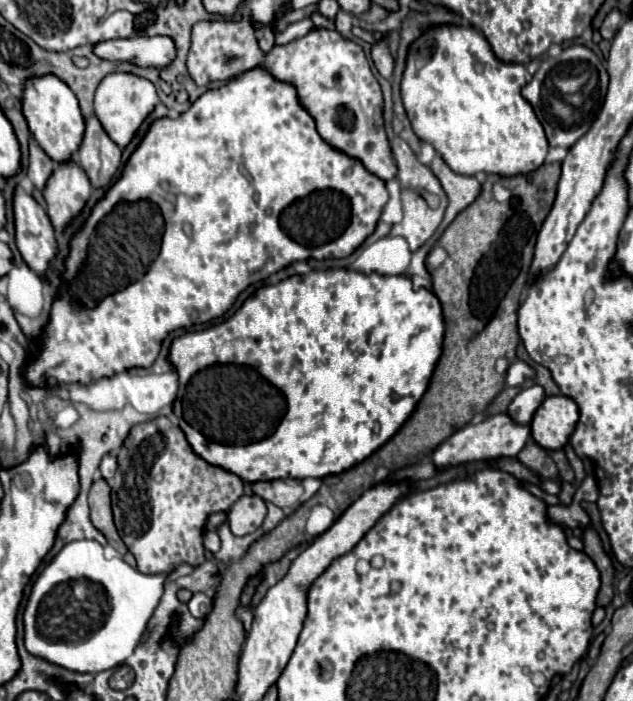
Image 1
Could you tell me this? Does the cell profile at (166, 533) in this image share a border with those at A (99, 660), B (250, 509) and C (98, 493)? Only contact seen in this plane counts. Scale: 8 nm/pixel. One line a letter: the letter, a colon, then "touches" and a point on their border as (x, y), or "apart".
A: touches (149, 573)
B: touches (235, 501)
C: touches (113, 517)

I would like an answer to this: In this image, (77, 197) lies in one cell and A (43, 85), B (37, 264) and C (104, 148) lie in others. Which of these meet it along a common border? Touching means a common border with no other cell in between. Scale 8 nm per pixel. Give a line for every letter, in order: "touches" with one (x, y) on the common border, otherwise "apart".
A: touches (64, 161)
B: touches (50, 220)
C: touches (83, 171)

